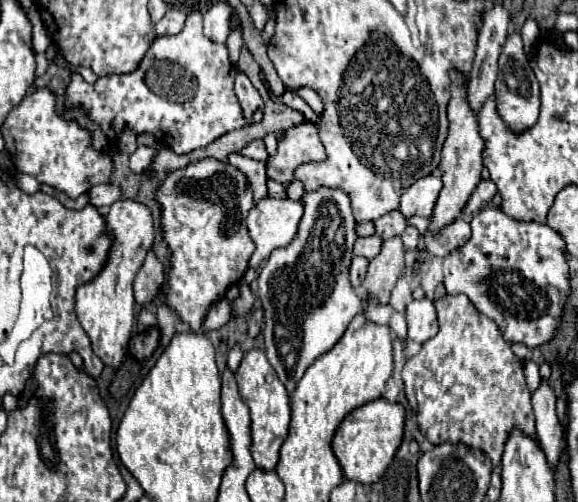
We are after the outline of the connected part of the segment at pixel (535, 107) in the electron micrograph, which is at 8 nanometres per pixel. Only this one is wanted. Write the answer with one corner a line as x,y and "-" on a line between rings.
519,30
509,34
509,38
501,50
499,74
497,74
497,82
495,82
495,96
497,96
499,114
511,130
521,132
521,130
531,128
537,122
537,116
539,116
539,84
537,84
537,78
535,78
529,62
527,62
527,54
523,50

